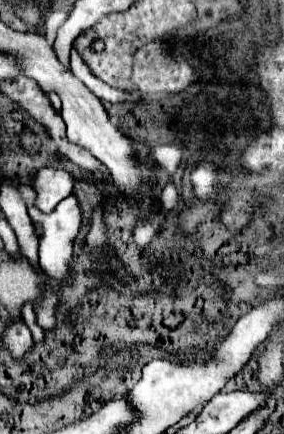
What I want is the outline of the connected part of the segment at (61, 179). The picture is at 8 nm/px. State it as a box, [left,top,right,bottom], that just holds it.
[35,168,73,214]

